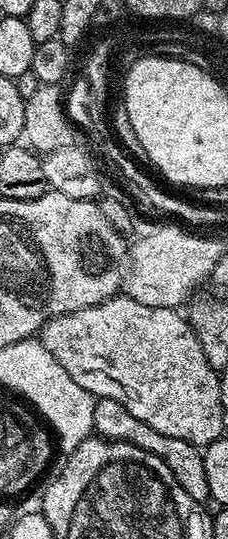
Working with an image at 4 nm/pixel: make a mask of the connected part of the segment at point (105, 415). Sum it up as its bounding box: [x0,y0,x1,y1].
[93,397,209,502]

